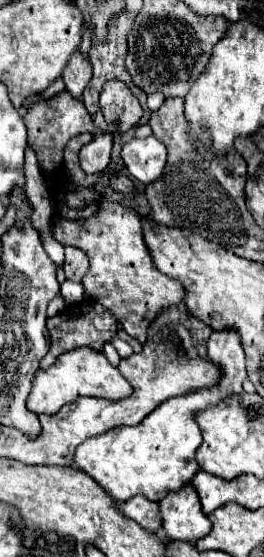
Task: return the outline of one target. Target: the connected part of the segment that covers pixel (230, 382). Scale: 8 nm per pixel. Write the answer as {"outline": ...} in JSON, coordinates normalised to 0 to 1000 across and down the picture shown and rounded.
{"outline":[[[890,592],[807,596],[784,614],[784,636],[792,646],[837,664],[830,682],[807,693],[640,715],[534,761],[458,765],[383,783],[337,786],[284,811],[284,833],[299,833],[299,840],[337,851],[428,898],[481,898],[511,887],[549,887],[557,898],[602,901],[640,883],[716,869],[746,851],[754,833],[739,826],[739,811],[769,794],[739,754],[746,743],[920,707],[920,682],[936,679],[928,636]]]}

